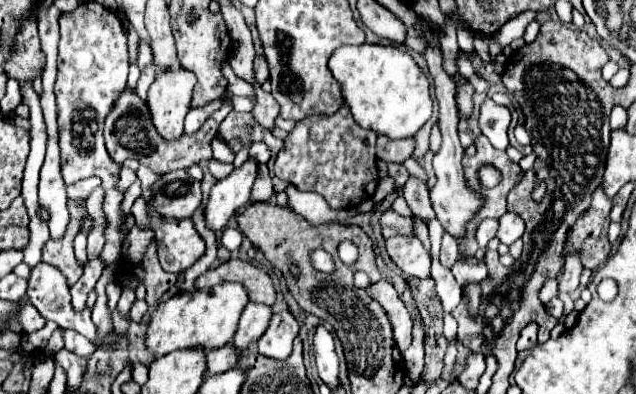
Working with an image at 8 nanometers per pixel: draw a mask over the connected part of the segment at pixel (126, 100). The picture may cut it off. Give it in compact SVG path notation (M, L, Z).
M124 90L122 96L116 102L116 108L110 112L110 116L106 118L106 126L104 126L104 138L106 138L106 150L110 154L110 158L116 164L122 164L126 158L134 158L140 164L148 166L152 172L156 174L166 174L172 170L188 170L194 164L200 164L202 160L208 162L212 160L212 148L210 142L218 130L218 124L232 112L232 104L230 104L232 94L226 92L224 94L224 104L220 110L216 110L204 124L202 128L192 134L192 136L182 136L174 142L164 142L164 138L158 136L154 124L150 122L150 112L148 106L130 90Z

